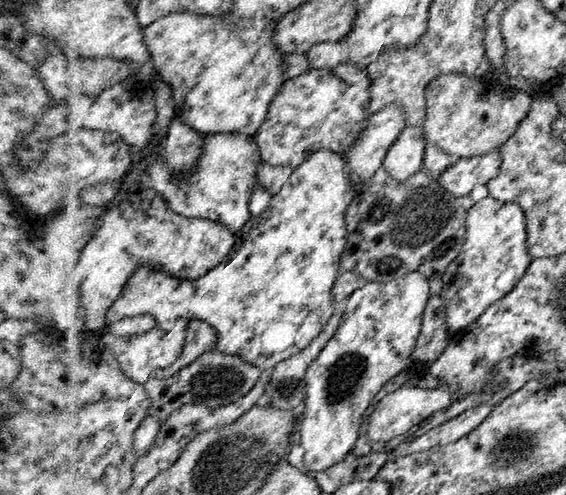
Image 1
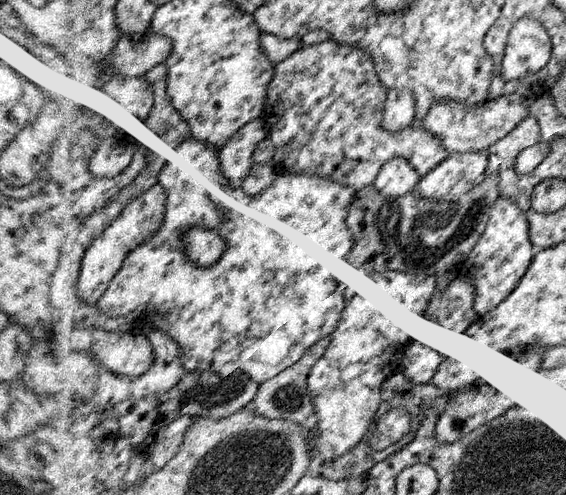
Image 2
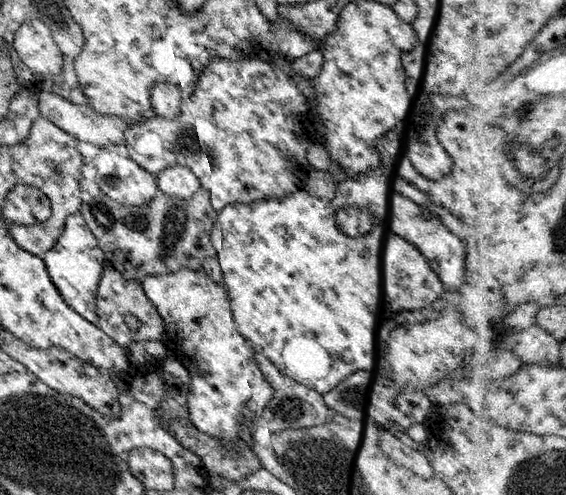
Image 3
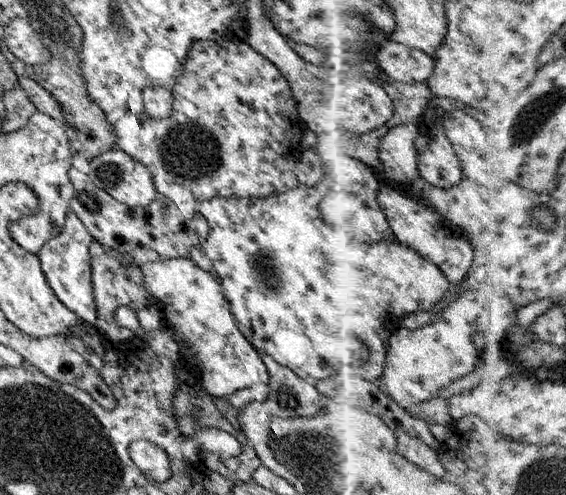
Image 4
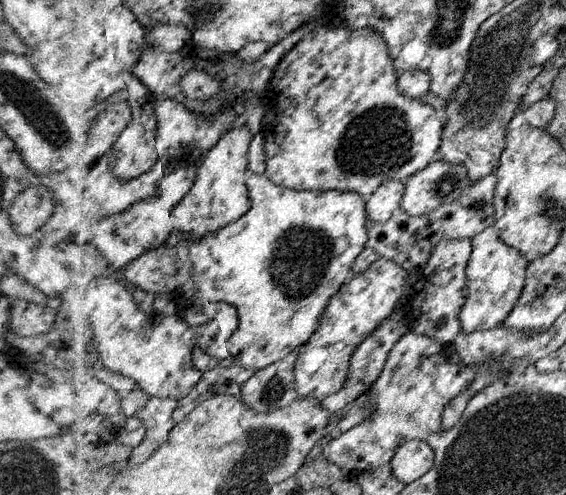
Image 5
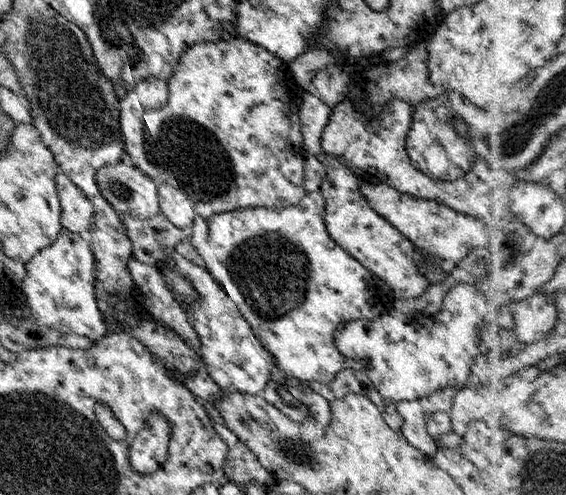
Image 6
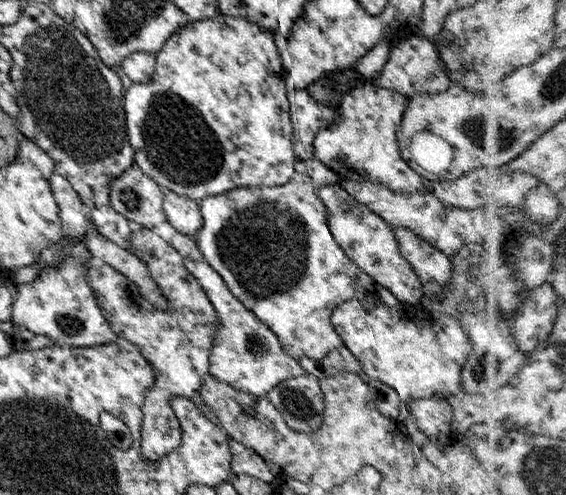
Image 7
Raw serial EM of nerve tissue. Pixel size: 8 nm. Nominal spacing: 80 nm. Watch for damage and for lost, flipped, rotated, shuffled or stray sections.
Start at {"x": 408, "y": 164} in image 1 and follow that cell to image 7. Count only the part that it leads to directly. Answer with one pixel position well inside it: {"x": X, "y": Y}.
{"x": 184, "y": 217}

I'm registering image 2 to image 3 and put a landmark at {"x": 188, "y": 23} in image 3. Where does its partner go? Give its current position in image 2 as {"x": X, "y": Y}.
{"x": 389, "y": 2}

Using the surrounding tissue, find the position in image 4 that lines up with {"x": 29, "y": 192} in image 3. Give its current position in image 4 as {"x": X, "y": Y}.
{"x": 24, "y": 186}

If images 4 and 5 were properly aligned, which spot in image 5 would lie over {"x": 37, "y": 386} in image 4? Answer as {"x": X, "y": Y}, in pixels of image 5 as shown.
{"x": 523, "y": 393}

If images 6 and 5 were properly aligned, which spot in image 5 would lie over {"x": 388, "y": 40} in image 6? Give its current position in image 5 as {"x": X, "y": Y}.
{"x": 181, "y": 22}

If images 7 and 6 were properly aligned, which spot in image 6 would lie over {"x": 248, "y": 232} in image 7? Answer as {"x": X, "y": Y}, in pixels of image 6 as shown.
{"x": 257, "y": 250}

